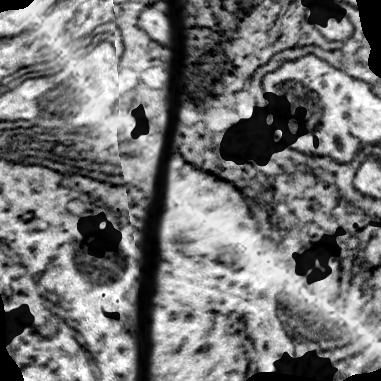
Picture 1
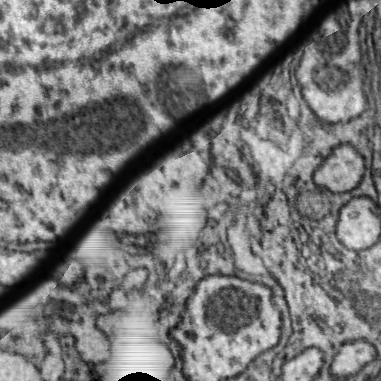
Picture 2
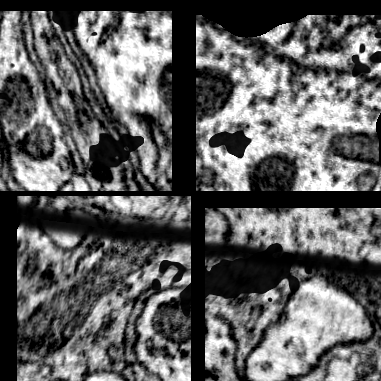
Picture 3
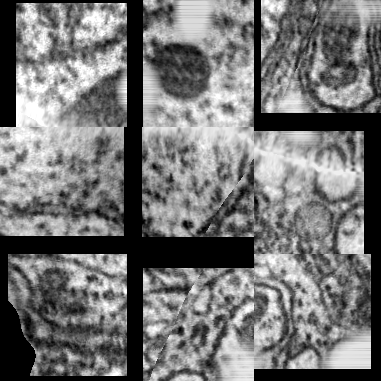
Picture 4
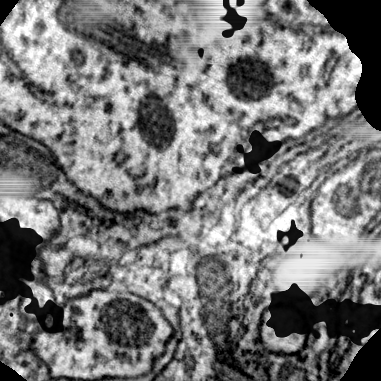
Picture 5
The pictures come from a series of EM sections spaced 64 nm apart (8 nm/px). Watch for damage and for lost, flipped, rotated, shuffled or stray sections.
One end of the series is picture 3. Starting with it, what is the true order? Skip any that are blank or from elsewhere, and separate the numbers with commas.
3, 5, 1, 2, 4

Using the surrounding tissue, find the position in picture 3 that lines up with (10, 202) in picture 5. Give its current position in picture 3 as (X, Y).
(346, 308)

